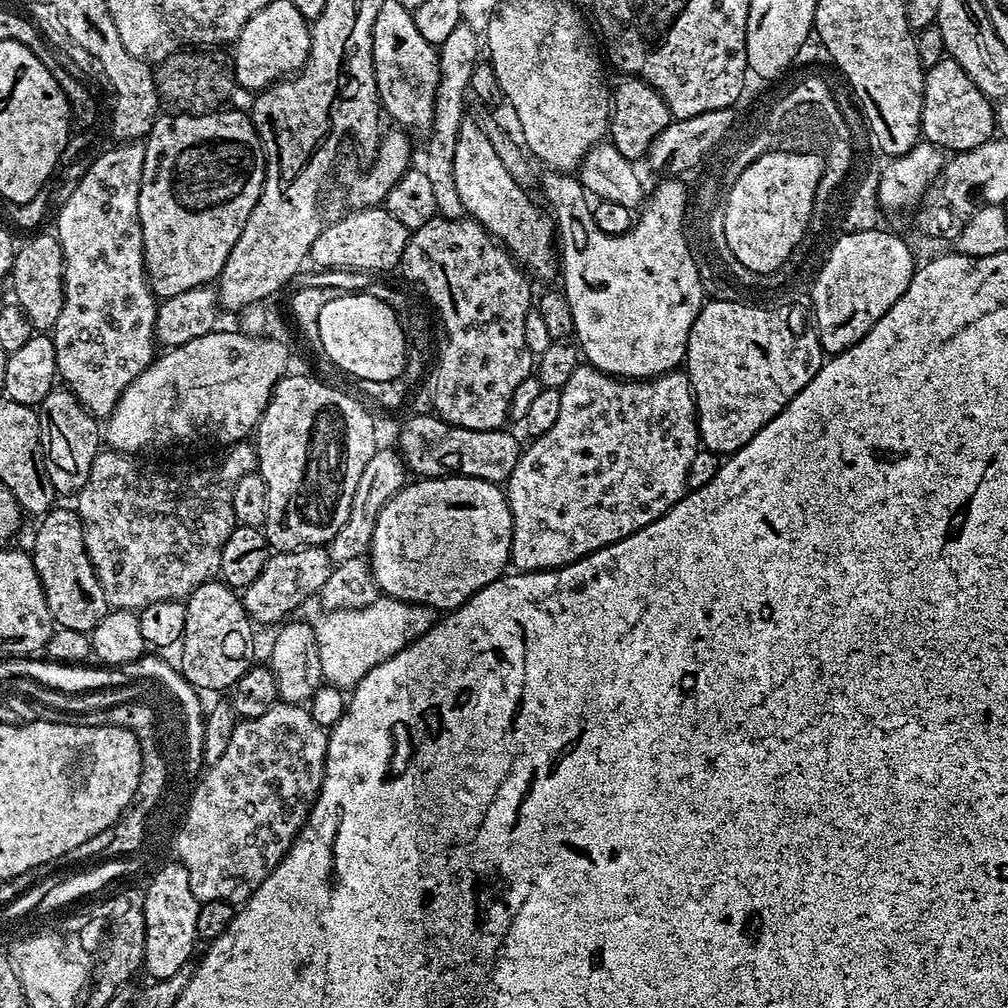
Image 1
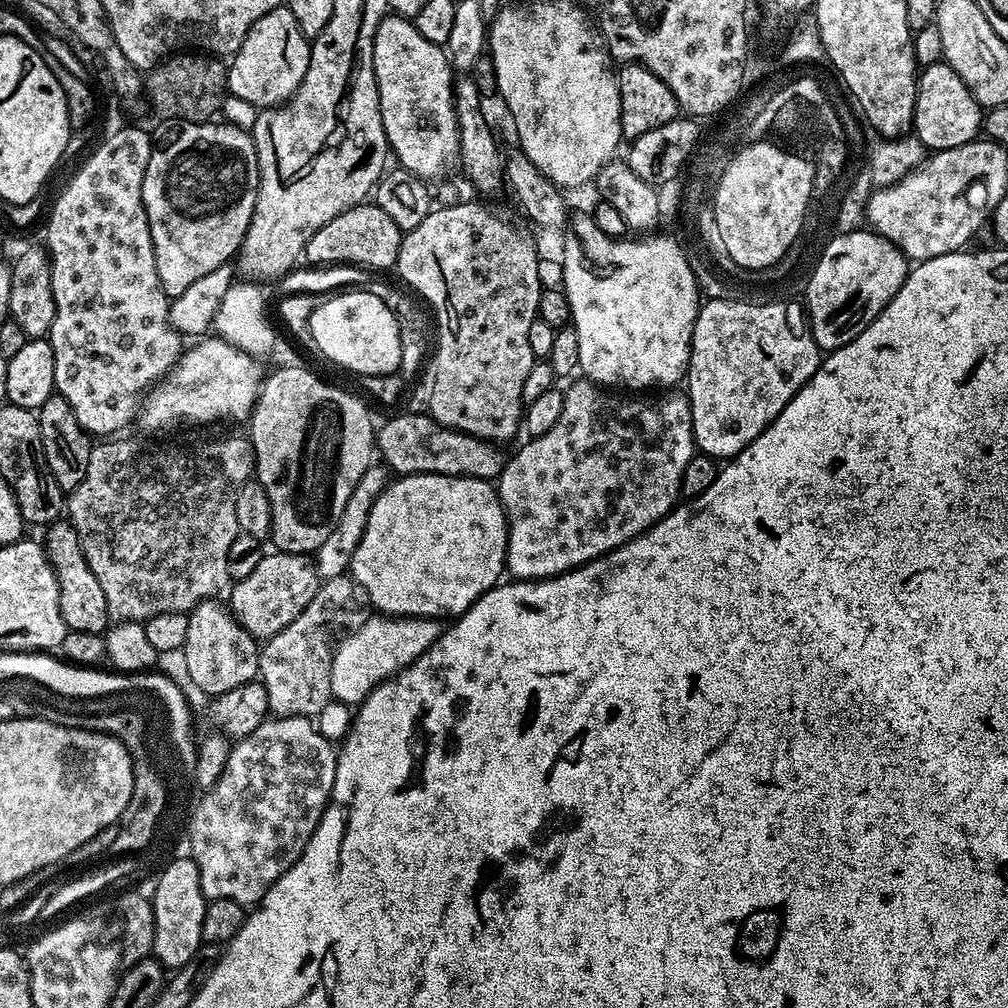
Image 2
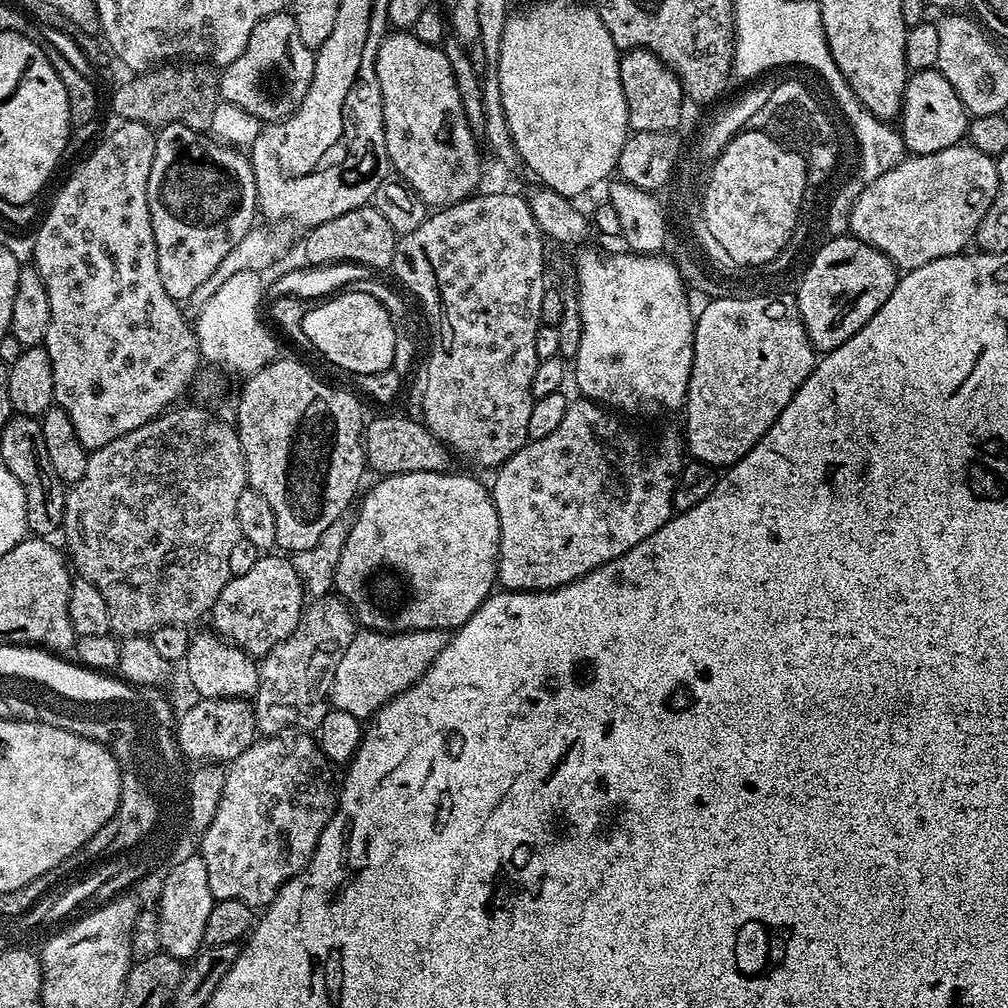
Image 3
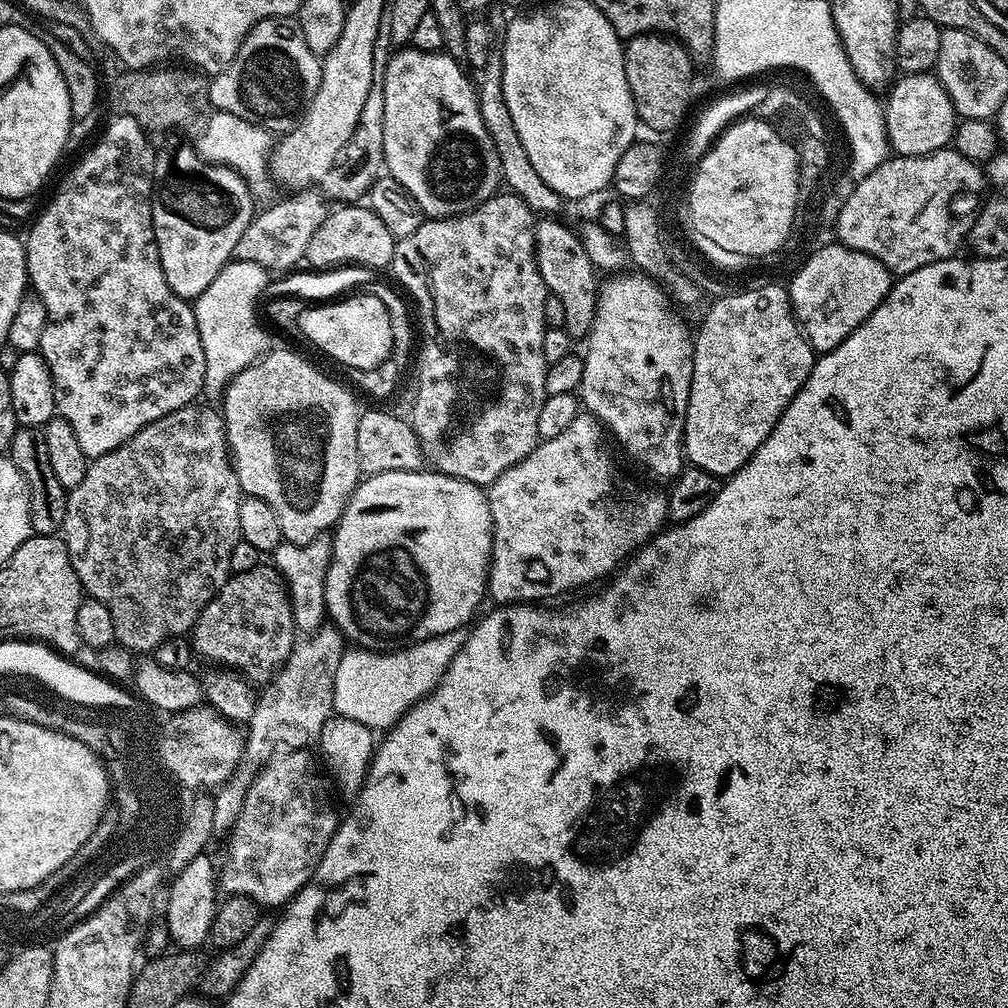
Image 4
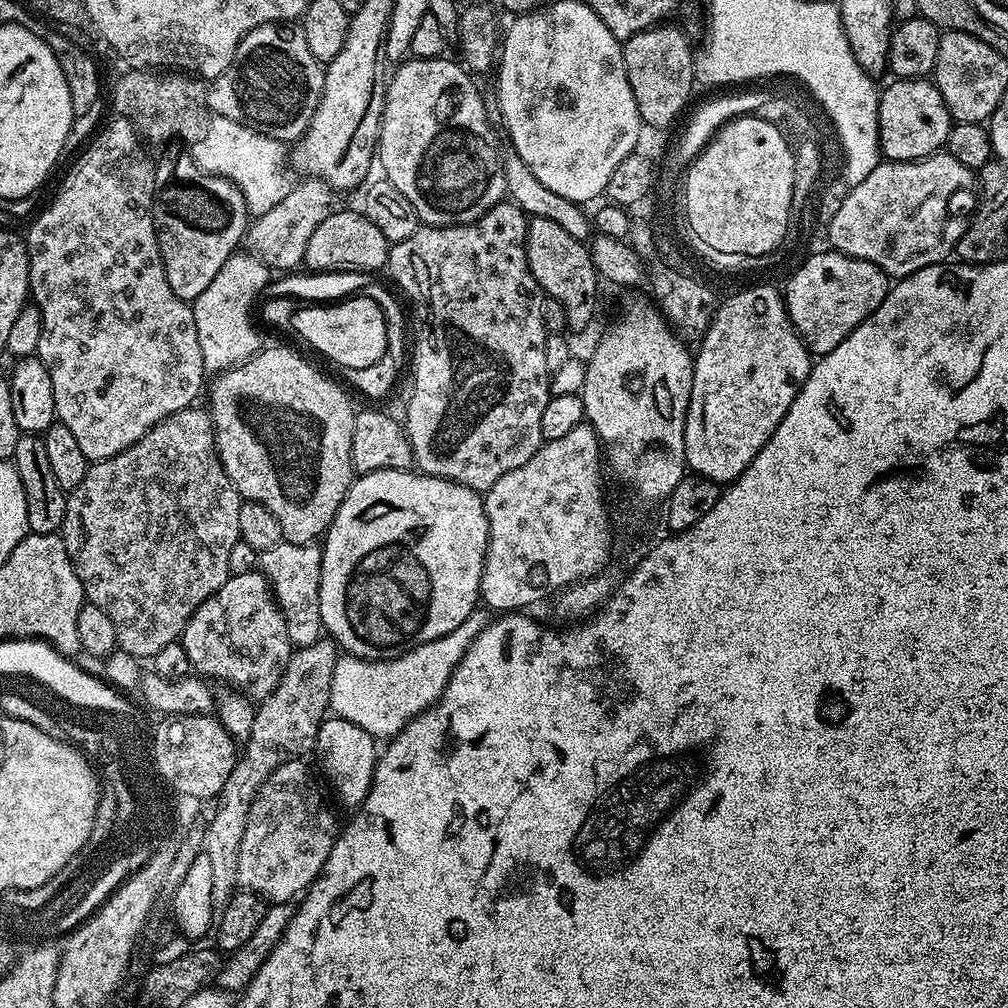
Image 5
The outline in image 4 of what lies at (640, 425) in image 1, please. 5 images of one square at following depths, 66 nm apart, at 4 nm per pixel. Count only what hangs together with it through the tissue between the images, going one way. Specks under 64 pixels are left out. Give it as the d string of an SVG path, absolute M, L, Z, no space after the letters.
M581 411L562 434L541 440L522 462L510 466L510 470L487 485L492 519L492 563L486 592L491 599L492 596L496 599L497 605L548 602L551 596L572 592L595 580L603 581L665 527L667 495L652 488L620 484L612 469L612 456L604 445L604 436L604 425L591 412Z

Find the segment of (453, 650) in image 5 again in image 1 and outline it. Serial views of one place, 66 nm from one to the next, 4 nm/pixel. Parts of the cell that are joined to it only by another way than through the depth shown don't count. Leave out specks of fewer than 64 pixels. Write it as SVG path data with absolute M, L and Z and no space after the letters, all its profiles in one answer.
M381 595L364 608L337 608L328 610L314 620L318 658L322 662L324 680L331 687L351 690L374 666L386 662L398 650L413 644L436 624L437 609L428 604L411 604Z

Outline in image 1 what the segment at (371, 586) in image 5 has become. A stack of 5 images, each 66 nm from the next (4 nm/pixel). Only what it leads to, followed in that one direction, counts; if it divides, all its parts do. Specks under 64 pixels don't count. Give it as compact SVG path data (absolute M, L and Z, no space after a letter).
M469 476L415 482L405 483L378 514L370 549L372 576L377 589L396 600L428 604L437 610L460 608L478 590L505 575L509 567L512 511L505 489Z

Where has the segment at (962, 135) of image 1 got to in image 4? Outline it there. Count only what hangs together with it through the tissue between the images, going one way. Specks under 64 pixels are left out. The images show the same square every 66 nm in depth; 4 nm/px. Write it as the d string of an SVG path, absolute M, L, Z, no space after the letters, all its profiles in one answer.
M927 72L901 75L891 85L890 91L892 93L884 104L884 125L891 151L895 155L925 156L953 143L958 123L956 107L935 75Z

